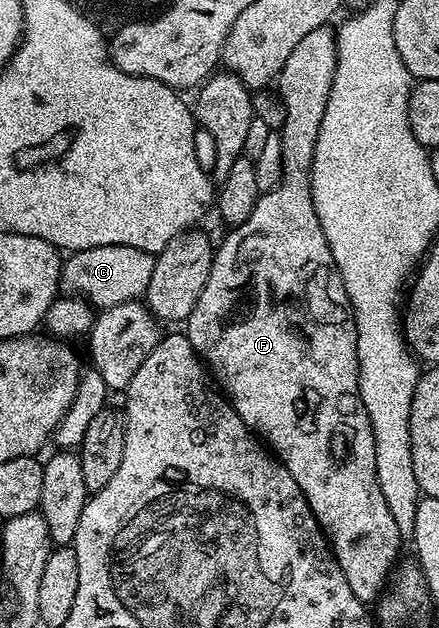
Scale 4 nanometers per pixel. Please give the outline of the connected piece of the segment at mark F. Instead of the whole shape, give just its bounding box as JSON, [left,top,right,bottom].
[187,24,403,603]

